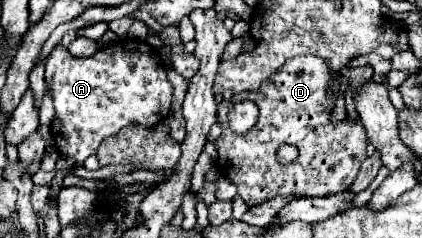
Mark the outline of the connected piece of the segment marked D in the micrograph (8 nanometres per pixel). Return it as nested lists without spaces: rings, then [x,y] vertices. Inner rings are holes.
[[[297,56],[297,58],[287,60],[287,64],[283,64],[283,68],[275,76],[271,76],[271,80],[265,80],[259,90],[239,96],[239,100],[243,100],[243,98],[253,100],[259,108],[259,120],[247,134],[233,132],[229,126],[229,120],[227,120],[227,114],[237,98],[223,100],[219,104],[217,118],[223,124],[223,134],[215,140],[215,146],[219,150],[217,168],[225,178],[229,178],[237,186],[237,194],[245,200],[245,204],[249,208],[259,206],[279,194],[281,196],[295,194],[295,192],[299,192],[299,196],[339,194],[339,192],[349,190],[349,186],[357,178],[361,162],[367,158],[365,128],[363,128],[363,124],[347,124],[345,120],[339,124],[329,122],[329,114],[335,106],[331,104],[331,100],[327,100],[327,80],[329,80],[327,64],[323,64],[323,60],[319,60],[317,56]],[[281,144],[293,144],[299,148],[299,158],[295,160],[297,166],[295,164],[281,166],[275,160],[275,152]]]

